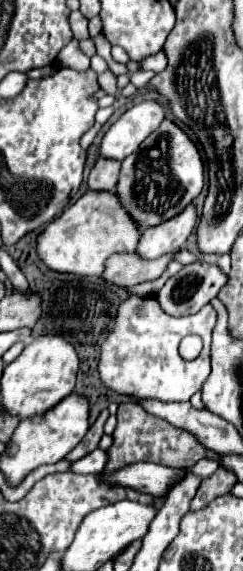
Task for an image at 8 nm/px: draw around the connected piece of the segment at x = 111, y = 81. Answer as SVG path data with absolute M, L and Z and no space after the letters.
M105 70L101 76L99 76L99 84L101 88L107 92L107 94L117 94L117 76L111 72L111 70Z

